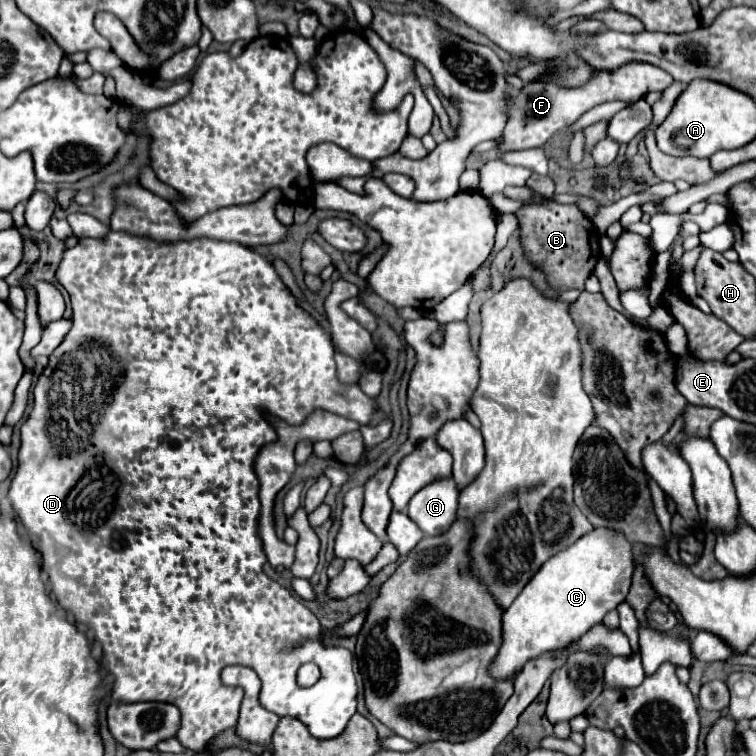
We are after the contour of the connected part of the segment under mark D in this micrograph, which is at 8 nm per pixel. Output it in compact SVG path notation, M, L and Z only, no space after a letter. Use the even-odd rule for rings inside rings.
M110 231L106 237L102 237L102 241L80 239L76 247L68 249L58 267L58 281L68 289L72 299L72 329L58 345L58 349L54 349L54 353L50 355L48 369L44 369L44 373L38 377L34 389L34 407L20 429L22 447L18 453L18 469L12 479L8 499L28 535L38 539L36 545L42 553L42 563L50 577L52 591L58 603L62 605L62 609L70 611L76 621L88 625L100 641L104 649L102 667L114 677L110 703L166 701L176 705L182 711L182 731L178 731L176 735L178 741L192 751L202 751L212 737L234 727L238 721L242 689L222 685L220 681L220 671L226 665L236 663L252 667L258 673L262 681L260 701L268 711L280 717L300 719L310 735L318 739L338 737L346 729L350 717L356 713L358 687L352 673L352 653L346 647L328 647L322 639L322 625L318 617L288 589L272 581L262 571L266 553L258 533L258 477L252 463L258 449L264 443L276 439L276 431L272 423L268 423L268 413L286 423L290 421L294 425L300 425L306 415L320 407L366 425L374 411L374 401L366 397L358 385L346 387L338 381L328 331L320 323L316 323L316 319L304 307L298 305L274 267L264 257L240 243L194 239L160 245L150 239ZM88 413L102 413L102 417L98 417L94 425L94 435L90 435L92 427L88 421ZM308 661L320 667L322 677L316 685L304 689L296 685L296 671Z

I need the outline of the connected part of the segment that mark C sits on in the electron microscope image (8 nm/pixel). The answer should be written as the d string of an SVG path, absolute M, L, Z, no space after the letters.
M594 529L566 551L550 557L520 593L518 601L504 611L502 645L490 663L490 677L516 679L530 659L568 647L592 625L602 623L604 615L628 595L630 567L634 571L630 541L610 529Z

